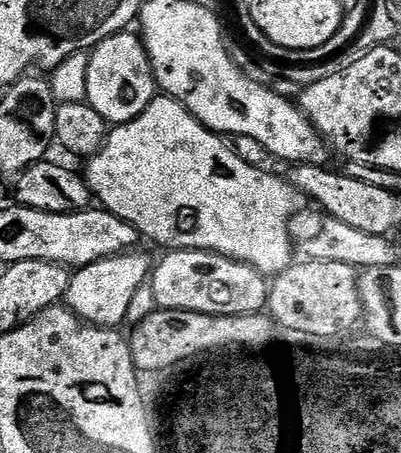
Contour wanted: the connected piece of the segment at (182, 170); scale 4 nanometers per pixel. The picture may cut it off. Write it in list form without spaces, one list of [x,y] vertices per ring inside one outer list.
[[[157,96],[152,103],[144,109],[133,122],[126,122],[109,129],[108,138],[104,142],[104,147],[91,158],[87,159],[86,181],[92,190],[93,199],[103,209],[109,210],[114,216],[130,223],[137,232],[145,239],[157,242],[160,246],[168,246],[169,251],[174,250],[209,250],[215,254],[221,254],[227,258],[232,258],[235,262],[245,262],[247,266],[254,267],[259,274],[265,276],[275,276],[281,274],[287,266],[293,265],[294,247],[292,237],[288,231],[288,225],[292,223],[292,217],[305,209],[306,199],[295,186],[291,186],[287,177],[276,174],[267,174],[264,170],[259,170],[256,166],[251,166],[244,158],[239,158],[225,139],[219,134],[214,134],[207,130],[198,119],[187,110],[180,102],[175,102],[173,98],[167,96]]]

